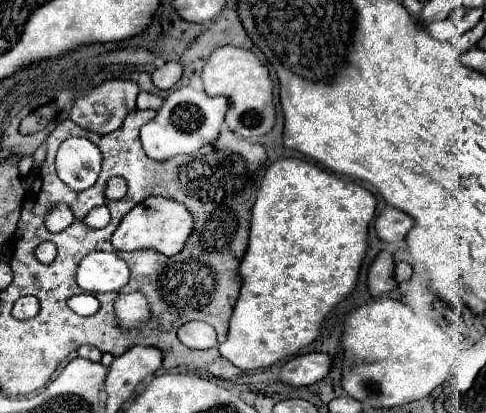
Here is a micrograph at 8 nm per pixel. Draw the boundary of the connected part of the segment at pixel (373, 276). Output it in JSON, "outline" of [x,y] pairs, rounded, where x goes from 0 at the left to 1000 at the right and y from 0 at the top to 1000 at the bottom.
{"outline":[[[782,608],[757,651],[757,705],[765,719],[782,719],[815,700],[811,627],[798,608]]]}

